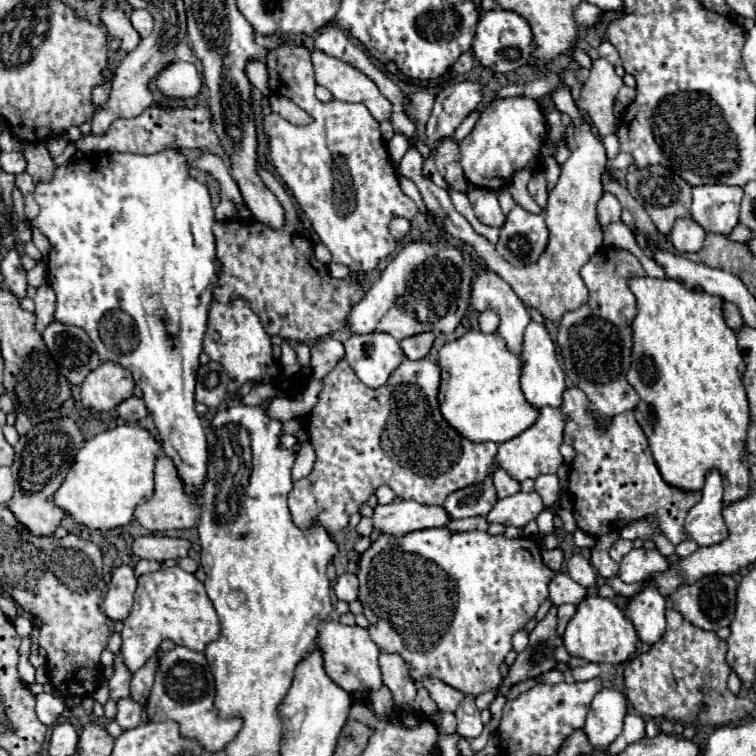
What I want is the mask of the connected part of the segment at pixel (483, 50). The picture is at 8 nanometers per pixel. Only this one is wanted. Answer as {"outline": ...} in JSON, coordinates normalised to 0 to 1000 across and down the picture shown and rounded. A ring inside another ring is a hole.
{"outline":[[[657,11],[636,19],[634,32],[631,32],[631,45],[626,50],[623,71],[626,77],[655,95],[676,95],[687,87],[694,87],[702,82],[702,69],[705,69],[705,45],[694,24],[689,24],[681,16]]]}

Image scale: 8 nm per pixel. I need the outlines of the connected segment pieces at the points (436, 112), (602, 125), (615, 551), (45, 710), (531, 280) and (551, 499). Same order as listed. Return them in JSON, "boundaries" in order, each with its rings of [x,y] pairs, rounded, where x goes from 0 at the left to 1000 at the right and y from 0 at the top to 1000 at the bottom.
{"boundaries":[[[[607,108],[583,119],[565,159],[565,183],[581,188],[599,180],[602,169],[631,143],[639,119],[631,108]]],[[[800,77],[784,79],[782,101],[771,111],[763,140],[779,148],[795,180],[811,177],[816,172],[816,156],[811,153],[811,135],[821,114],[824,106],[813,98],[811,85],[806,85]]],[[[816,712],[811,717],[811,722],[806,725],[806,735],[813,741],[813,743],[821,743],[821,738],[837,725],[837,717],[835,714],[824,714],[824,712]]],[[[49,918],[46,921],[46,942],[60,960],[73,960],[86,939],[86,926],[73,918]]],[[[771,161],[766,169],[761,169],[761,188],[763,196],[755,201],[753,212],[742,220],[742,233],[737,246],[726,257],[726,270],[721,275],[721,291],[726,302],[726,323],[721,333],[716,336],[716,344],[710,349],[702,349],[697,354],[679,354],[676,349],[668,349],[663,339],[657,339],[655,325],[628,307],[628,302],[602,278],[597,259],[591,251],[575,246],[570,238],[560,235],[557,222],[560,222],[560,206],[552,201],[552,196],[541,196],[533,212],[528,214],[528,230],[536,235],[544,235],[549,246],[554,249],[560,267],[565,275],[586,288],[586,299],[594,312],[599,312],[604,320],[612,320],[623,325],[652,357],[660,362],[676,381],[679,386],[702,407],[708,407],[721,423],[726,426],[739,426],[747,413],[763,410],[769,402],[779,397],[776,378],[769,368],[769,354],[779,347],[779,341],[798,325],[798,307],[790,294],[790,267],[798,259],[798,246],[795,246],[795,230],[800,225],[800,193],[792,188],[784,177],[776,161]]],[[[718,627],[708,635],[708,651],[718,659],[721,672],[729,672],[739,659],[739,632],[737,627]]]]}

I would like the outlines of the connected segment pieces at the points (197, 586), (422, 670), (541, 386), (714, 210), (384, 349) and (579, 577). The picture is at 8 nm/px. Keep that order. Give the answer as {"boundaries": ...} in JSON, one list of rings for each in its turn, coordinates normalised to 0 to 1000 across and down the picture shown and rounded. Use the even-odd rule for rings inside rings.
{"boundaries":[[[[234,749],[213,751],[184,765],[176,807],[163,825],[160,868],[173,892],[192,881],[192,876],[210,860],[210,852],[221,844],[237,854],[269,862],[271,854],[290,841],[290,820],[269,770]]],[[[565,698],[565,701],[552,701],[552,704],[541,704],[530,712],[522,709],[509,709],[504,706],[499,712],[499,717],[491,720],[491,725],[485,730],[478,733],[475,738],[475,754],[472,754],[472,765],[475,765],[475,796],[480,799],[480,812],[488,820],[488,841],[491,847],[515,865],[528,865],[538,878],[541,878],[541,892],[544,897],[560,899],[560,897],[581,897],[583,902],[589,902],[591,907],[599,907],[615,918],[623,921],[634,921],[655,907],[660,907],[663,902],[663,889],[660,881],[665,878],[671,862],[676,860],[676,844],[681,836],[687,836],[710,810],[710,804],[716,802],[716,796],[724,791],[724,772],[726,767],[734,762],[731,754],[726,754],[718,746],[716,738],[716,722],[700,712],[681,712],[673,714],[665,706],[660,709],[649,709],[644,704],[610,704],[610,706],[599,706],[594,698]],[[520,725],[530,725],[536,730],[544,733],[554,733],[554,735],[520,735]]],[[[702,426],[694,437],[694,455],[692,455],[692,468],[689,468],[689,513],[694,521],[694,529],[705,540],[718,540],[718,537],[731,537],[742,540],[745,534],[745,519],[747,519],[747,492],[739,487],[734,455],[724,439],[721,431]]],[[[919,246],[911,286],[933,304],[946,310],[964,310],[978,294],[978,270],[983,249],[978,246]]],[[[509,439],[467,442],[454,452],[462,484],[475,503],[491,513],[501,513],[512,505],[515,495],[536,476],[528,452]]],[[[755,735],[750,741],[750,757],[769,775],[787,775],[787,754],[771,735]]]]}

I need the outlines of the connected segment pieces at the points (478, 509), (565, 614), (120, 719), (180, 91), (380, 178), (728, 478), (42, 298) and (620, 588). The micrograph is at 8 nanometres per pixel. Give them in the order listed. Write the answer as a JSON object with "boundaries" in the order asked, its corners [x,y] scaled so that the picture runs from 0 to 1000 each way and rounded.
{"boundaries":[[[[649,627],[642,638],[610,646],[591,656],[586,664],[586,675],[594,680],[597,688],[604,685],[620,685],[620,683],[644,683],[652,667],[657,664],[657,651],[652,646]]],[[[742,799],[742,802],[737,804],[737,815],[739,815],[739,823],[737,823],[737,839],[739,839],[739,841],[745,841],[747,828],[750,828],[750,823],[758,817],[761,807],[763,807],[761,799]]],[[[173,923],[157,926],[157,929],[155,929],[155,937],[157,937],[157,944],[155,944],[152,955],[155,955],[163,966],[176,966],[176,963],[181,963],[181,960],[187,960],[187,958],[192,958],[192,955],[197,952],[192,934],[176,929]]],[[[229,79],[224,82],[208,101],[205,114],[208,119],[229,132],[250,132],[258,130],[266,119],[266,98],[261,95],[258,85]]],[[[372,61],[353,71],[353,93],[356,93],[356,114],[361,124],[385,130],[396,143],[401,143],[414,161],[406,167],[388,167],[369,151],[351,153],[351,172],[356,180],[356,198],[364,225],[388,254],[396,275],[403,288],[411,294],[419,315],[435,328],[440,347],[456,349],[464,360],[491,360],[501,352],[504,341],[512,341],[525,317],[515,307],[515,294],[520,283],[552,283],[549,267],[536,259],[528,249],[528,235],[517,217],[512,190],[504,183],[501,161],[488,151],[480,138],[456,138],[448,132],[425,135],[417,127],[417,98],[411,85],[411,69],[403,61]]],[[[835,368],[832,378],[843,394],[845,415],[837,423],[837,481],[829,503],[851,529],[851,537],[843,537],[840,548],[877,635],[906,651],[925,651],[933,630],[948,619],[956,632],[959,669],[985,659],[993,635],[985,593],[991,566],[991,532],[983,513],[985,479],[975,460],[972,439],[959,431],[954,413],[956,397],[911,384],[893,370]]],[[[54,376],[46,389],[46,437],[57,439],[70,426],[70,402],[73,402],[73,386],[65,381],[65,376]]],[[[819,763],[802,766],[804,772],[816,784],[824,788],[832,790],[848,783],[852,779],[852,770],[844,770],[840,772],[828,772],[820,767]]]]}

